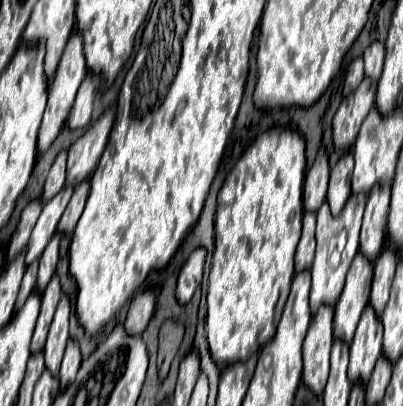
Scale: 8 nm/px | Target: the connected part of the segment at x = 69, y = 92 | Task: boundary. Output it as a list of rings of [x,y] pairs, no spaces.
[[[76,29],[68,43],[66,43],[66,49],[62,53],[62,59],[58,63],[58,69],[56,69],[56,75],[54,79],[50,81],[48,85],[48,105],[46,105],[46,111],[44,111],[44,117],[42,117],[42,125],[40,125],[40,133],[38,133],[38,151],[46,151],[52,141],[56,139],[56,135],[60,133],[60,127],[64,125],[68,113],[70,113],[70,107],[74,103],[74,97],[76,97],[76,91],[84,79],[84,75],[88,73],[88,67],[86,67],[86,61],[84,61],[84,53],[82,53],[82,33]]]

